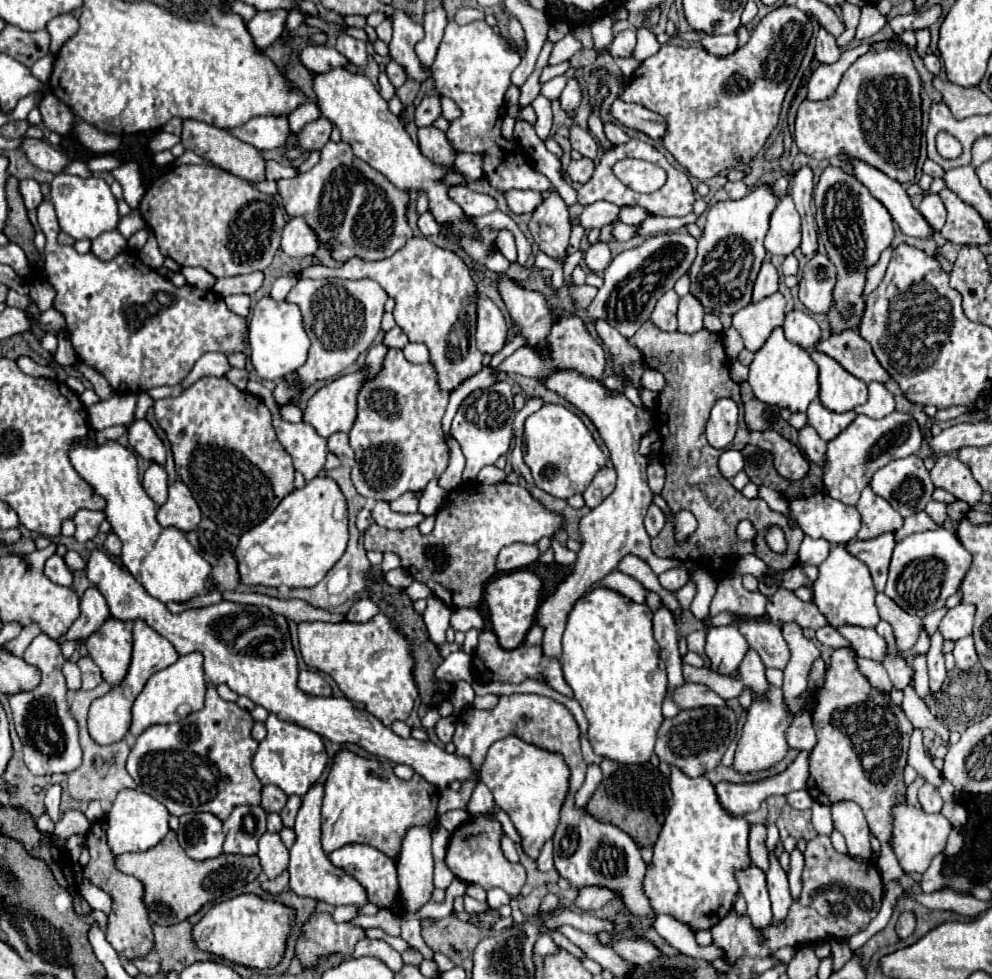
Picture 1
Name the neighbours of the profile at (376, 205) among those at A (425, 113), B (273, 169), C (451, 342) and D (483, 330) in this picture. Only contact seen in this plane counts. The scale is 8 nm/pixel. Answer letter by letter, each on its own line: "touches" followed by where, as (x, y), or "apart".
A: apart
B: touches (285, 178)
C: touches (379, 259)
D: apart

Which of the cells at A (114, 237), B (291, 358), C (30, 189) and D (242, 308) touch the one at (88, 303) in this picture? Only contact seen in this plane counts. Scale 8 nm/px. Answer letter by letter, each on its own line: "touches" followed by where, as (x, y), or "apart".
A: touches (110, 258)
B: touches (247, 334)
C: touches (42, 195)
D: touches (231, 310)

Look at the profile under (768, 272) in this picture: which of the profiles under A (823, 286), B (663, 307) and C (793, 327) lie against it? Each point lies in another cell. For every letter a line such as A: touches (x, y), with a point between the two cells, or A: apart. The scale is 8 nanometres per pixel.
A: apart
B: apart
C: apart

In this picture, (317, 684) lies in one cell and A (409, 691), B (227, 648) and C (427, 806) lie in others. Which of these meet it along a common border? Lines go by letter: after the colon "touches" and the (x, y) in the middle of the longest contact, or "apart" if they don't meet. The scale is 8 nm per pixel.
A: touches (314, 669)
B: touches (306, 692)
C: apart

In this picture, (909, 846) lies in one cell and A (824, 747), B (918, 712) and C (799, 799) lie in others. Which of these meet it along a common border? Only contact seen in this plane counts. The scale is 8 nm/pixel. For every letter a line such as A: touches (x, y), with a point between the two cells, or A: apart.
A: touches (892, 836)
B: apart
C: apart

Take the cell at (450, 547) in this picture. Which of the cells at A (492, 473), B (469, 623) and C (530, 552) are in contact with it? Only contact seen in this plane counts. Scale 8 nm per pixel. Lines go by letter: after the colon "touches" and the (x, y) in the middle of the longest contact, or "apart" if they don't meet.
A: touches (490, 484)
B: touches (465, 607)
C: touches (506, 546)

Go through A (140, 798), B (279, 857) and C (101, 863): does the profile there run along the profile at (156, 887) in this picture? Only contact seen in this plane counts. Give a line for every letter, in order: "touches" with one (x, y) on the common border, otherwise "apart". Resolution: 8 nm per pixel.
A: touches (144, 850)
B: touches (259, 864)
C: touches (143, 886)

